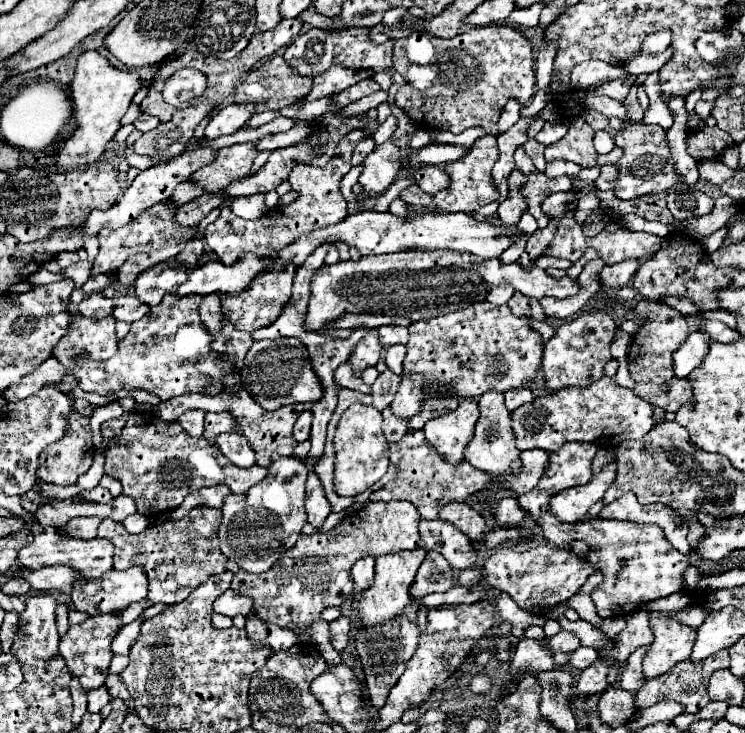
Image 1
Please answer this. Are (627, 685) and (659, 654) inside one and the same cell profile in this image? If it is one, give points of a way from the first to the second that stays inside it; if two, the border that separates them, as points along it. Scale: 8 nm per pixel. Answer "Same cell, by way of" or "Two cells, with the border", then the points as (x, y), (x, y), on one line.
Two cells, with the border (647, 680), (644, 677), (642, 671), (642, 663), (644, 657), (646, 656), (646, 653), (648, 653), (649, 651), (650, 645)

